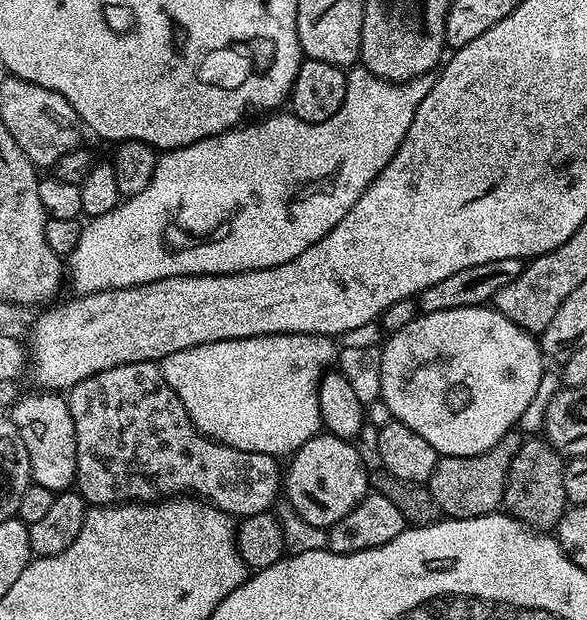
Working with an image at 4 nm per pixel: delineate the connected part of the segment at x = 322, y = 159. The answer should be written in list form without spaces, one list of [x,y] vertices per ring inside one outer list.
[[[356,64],[347,70],[345,104],[341,104],[341,108],[321,124],[302,122],[296,114],[290,112],[275,112],[250,124],[240,124],[224,134],[209,136],[205,140],[197,140],[176,150],[162,151],[159,154],[157,168],[153,172],[153,180],[149,180],[149,188],[145,188],[145,192],[137,192],[137,196],[122,199],[119,205],[113,208],[113,212],[105,212],[105,216],[90,219],[83,226],[81,240],[77,240],[77,246],[69,255],[69,286],[71,282],[72,288],[75,289],[72,291],[76,295],[96,294],[102,290],[124,290],[130,286],[149,284],[153,280],[165,280],[169,276],[240,274],[250,270],[273,268],[277,264],[289,264],[289,260],[301,256],[305,248],[317,244],[317,240],[321,240],[329,231],[337,228],[337,224],[345,220],[345,212],[349,212],[349,208],[353,208],[353,204],[361,200],[365,188],[369,188],[369,184],[373,184],[373,180],[382,172],[385,164],[393,160],[401,140],[405,140],[405,132],[409,132],[409,124],[413,124],[413,116],[421,100],[429,96],[435,80],[436,75],[430,73],[422,74],[408,82],[387,82],[384,78],[378,78],[373,72],[369,72],[366,66]]]

